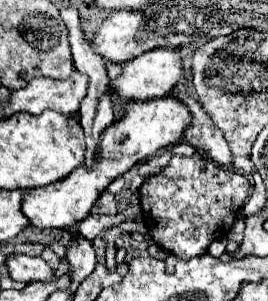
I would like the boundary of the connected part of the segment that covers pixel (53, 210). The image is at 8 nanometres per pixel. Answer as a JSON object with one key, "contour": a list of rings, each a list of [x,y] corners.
{"contour":[[[172,94],[164,98],[150,98],[144,102],[128,102],[122,118],[102,132],[98,154],[92,166],[90,168],[78,166],[68,178],[26,192],[22,200],[22,214],[30,220],[32,226],[40,230],[68,228],[74,226],[76,222],[82,222],[92,210],[98,196],[108,188],[108,184],[118,174],[124,174],[136,162],[154,156],[160,148],[174,146],[182,138],[190,122],[192,122],[192,114],[188,106],[184,106],[184,102]]]}

